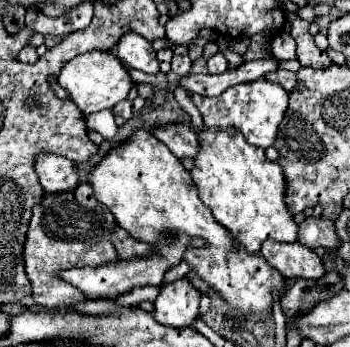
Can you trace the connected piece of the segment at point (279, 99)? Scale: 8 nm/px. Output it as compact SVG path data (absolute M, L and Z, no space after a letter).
M259 80L259 82L249 82L243 86L233 86L231 90L225 90L223 94L209 98L209 96L193 96L193 102L197 104L203 122L209 130L235 130L245 136L245 140L253 146L259 148L269 148L275 142L275 136L279 132L279 124L287 112L289 106L289 92L273 84L269 80Z

